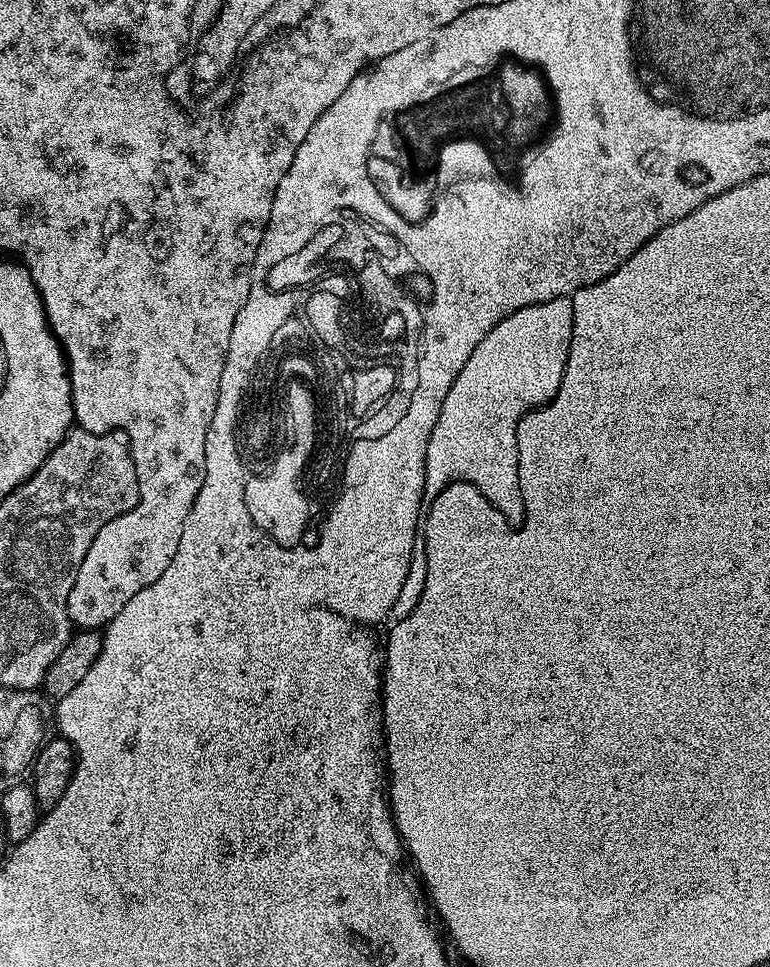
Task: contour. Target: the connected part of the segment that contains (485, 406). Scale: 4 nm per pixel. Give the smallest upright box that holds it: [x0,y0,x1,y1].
[442,296,572,430]

